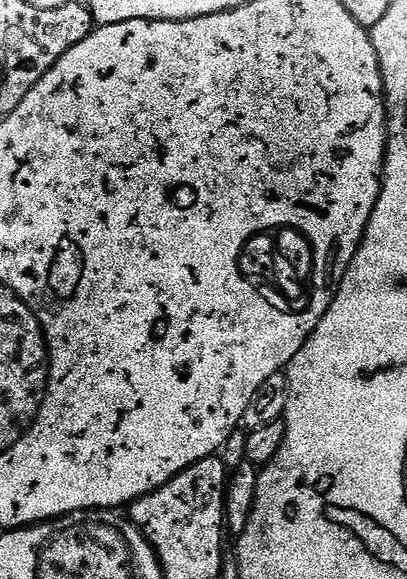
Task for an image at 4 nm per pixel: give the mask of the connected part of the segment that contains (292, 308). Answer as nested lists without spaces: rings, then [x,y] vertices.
[[[278,224],[269,225],[267,228],[259,229],[257,233],[251,233],[243,241],[241,254],[236,257],[240,269],[239,276],[242,284],[247,283],[251,291],[259,295],[259,299],[267,303],[274,312],[289,316],[293,313],[303,315],[312,307],[309,300],[310,289],[315,287],[316,281],[308,276],[302,276],[296,266],[280,252],[278,248]]]

